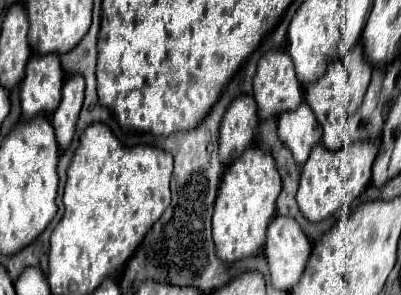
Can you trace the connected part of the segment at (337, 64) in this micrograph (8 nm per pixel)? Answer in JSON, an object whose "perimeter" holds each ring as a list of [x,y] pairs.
{"perimeter":[[[358,43],[344,59],[336,59],[328,65],[328,71],[314,83],[306,89],[306,101],[310,103],[310,107],[314,109],[314,115],[318,117],[318,121],[322,123],[324,127],[324,137],[322,137],[322,143],[326,149],[330,151],[338,151],[342,149],[348,139],[346,139],[346,133],[344,133],[344,127],[346,127],[346,119],[360,107],[362,103],[362,97],[366,93],[366,87],[370,83],[370,73],[372,73],[372,67],[370,63],[364,59],[364,53],[362,53],[362,45]]]}

